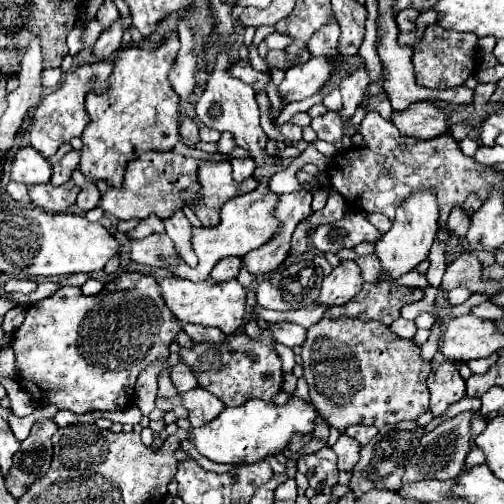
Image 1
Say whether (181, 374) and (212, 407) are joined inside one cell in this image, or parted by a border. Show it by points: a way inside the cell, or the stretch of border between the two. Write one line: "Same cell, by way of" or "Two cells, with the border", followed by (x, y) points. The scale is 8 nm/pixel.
Two cells, with the border (179, 393), (187, 393), (188, 391), (196, 389), (196, 387), (199, 386)

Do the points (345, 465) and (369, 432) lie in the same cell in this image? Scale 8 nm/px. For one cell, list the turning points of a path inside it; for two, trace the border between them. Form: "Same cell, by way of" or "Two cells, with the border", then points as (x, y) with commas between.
Two cells, with the border (345, 432), (350, 437), (357, 439), (357, 442), (360, 442), (361, 446)

